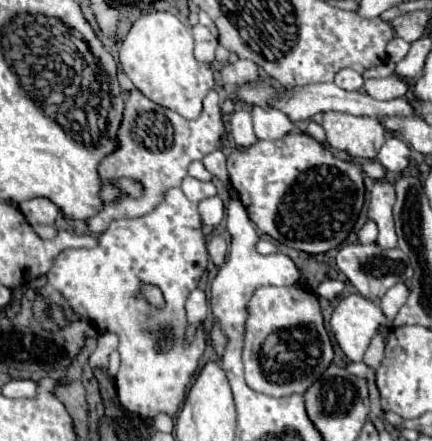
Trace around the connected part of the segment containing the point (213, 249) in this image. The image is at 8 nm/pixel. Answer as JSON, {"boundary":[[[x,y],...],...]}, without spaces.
{"boundary":[[[211,236],[209,238],[209,256],[211,262],[215,266],[221,266],[225,262],[225,254],[227,254],[227,242],[221,236]]]}

